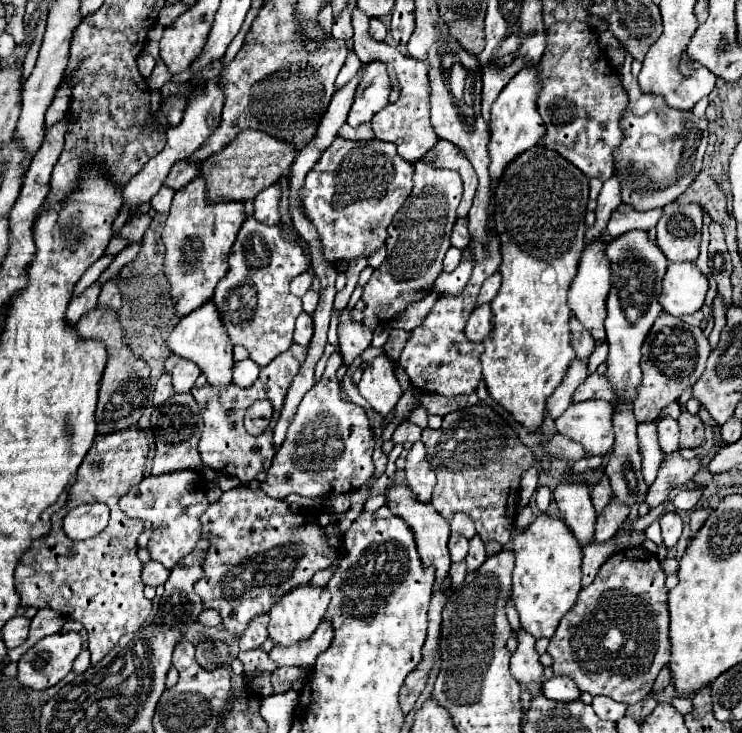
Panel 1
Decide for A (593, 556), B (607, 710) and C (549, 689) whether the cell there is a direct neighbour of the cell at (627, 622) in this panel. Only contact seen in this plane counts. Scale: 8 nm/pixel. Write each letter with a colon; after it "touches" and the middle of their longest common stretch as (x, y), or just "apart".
A: touches (599, 569)
B: touches (611, 698)
C: touches (570, 679)

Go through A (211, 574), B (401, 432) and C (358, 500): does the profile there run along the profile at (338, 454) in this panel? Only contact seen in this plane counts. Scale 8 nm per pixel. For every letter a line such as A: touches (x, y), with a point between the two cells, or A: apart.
A: touches (263, 492)
B: apart
C: touches (356, 488)

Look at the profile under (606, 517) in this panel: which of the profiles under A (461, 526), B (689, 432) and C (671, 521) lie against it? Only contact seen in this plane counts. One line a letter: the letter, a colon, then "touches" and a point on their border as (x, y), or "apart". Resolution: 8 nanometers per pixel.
A: apart
B: apart
C: apart

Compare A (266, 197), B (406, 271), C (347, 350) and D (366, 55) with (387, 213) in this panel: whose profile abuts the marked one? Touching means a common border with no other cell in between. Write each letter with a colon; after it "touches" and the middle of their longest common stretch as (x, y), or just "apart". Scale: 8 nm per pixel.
A: apart
B: touches (401, 205)
C: apart
D: touches (396, 149)

